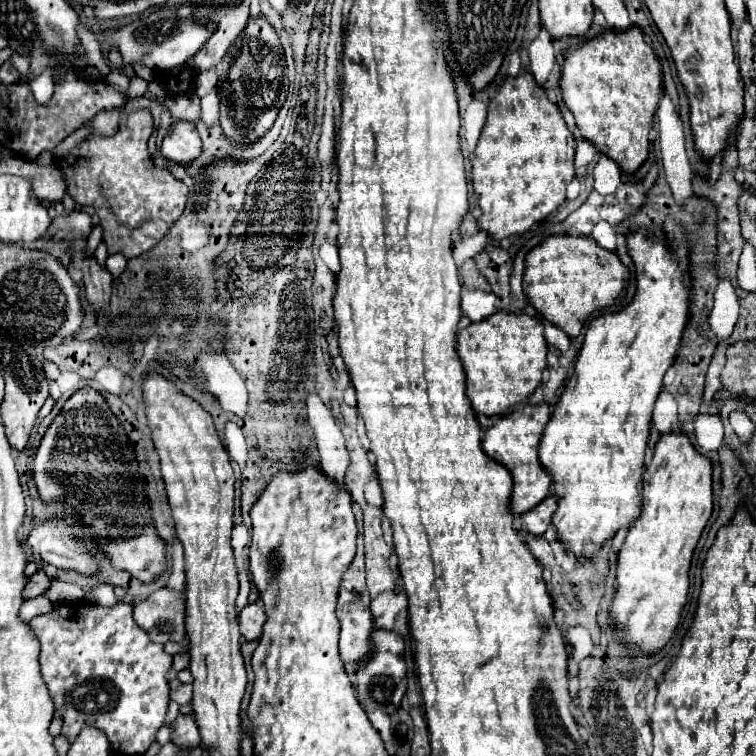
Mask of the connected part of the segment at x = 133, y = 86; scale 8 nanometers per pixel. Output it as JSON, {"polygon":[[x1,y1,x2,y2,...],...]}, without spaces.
{"polygon":[[135,76,135,78,131,80,131,84,129,84,127,98,139,98,139,96,145,96,147,86,149,86,149,82,147,82,147,80,143,80,143,78,137,78,137,76]]}

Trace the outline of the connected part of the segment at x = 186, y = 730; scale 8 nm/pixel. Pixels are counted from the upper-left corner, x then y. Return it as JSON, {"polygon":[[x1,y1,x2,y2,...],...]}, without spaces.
{"polygon":[[179,714,175,724,173,724,173,732,171,732,171,742,175,746,179,746,179,750,187,752,199,746,199,728,193,720,193,716,183,716]]}

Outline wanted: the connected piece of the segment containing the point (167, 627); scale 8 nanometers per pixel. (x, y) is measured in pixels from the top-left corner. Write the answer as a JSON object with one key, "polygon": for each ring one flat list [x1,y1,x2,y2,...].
{"polygon":[[161,588,135,604,135,622,153,642,185,642,185,606,177,590]]}

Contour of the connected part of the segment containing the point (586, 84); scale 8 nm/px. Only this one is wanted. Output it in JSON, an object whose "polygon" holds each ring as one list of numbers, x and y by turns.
{"polygon":[[629,28,627,32,609,30,595,40,579,44,565,56,561,74,563,100,573,112,583,140,617,162,627,174,637,172,649,156,649,132,661,86,661,64,639,28]]}

